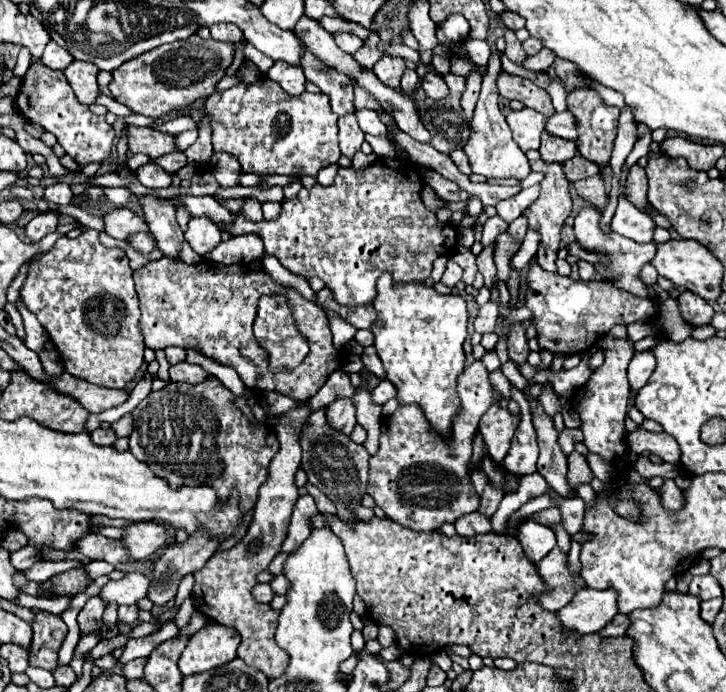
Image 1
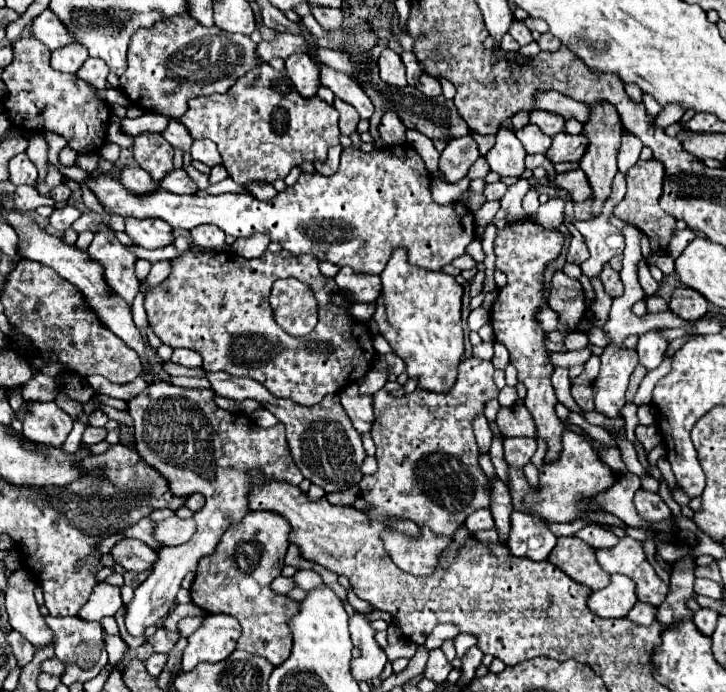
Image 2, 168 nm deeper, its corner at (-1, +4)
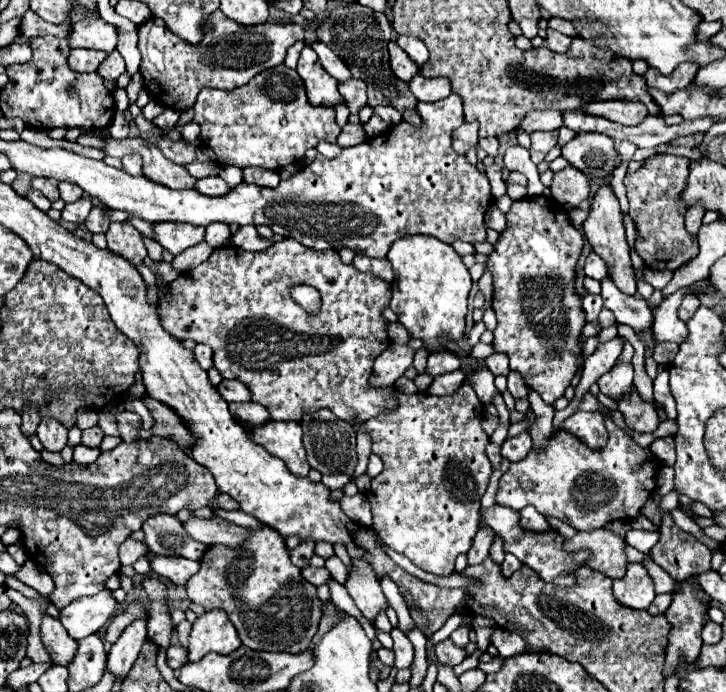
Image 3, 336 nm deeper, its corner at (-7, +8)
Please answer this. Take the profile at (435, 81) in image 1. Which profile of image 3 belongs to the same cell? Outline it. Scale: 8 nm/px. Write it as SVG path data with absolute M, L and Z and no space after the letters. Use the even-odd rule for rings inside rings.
M416 74L408 82L408 88L418 102L438 102L450 94L448 78L424 78L422 74Z

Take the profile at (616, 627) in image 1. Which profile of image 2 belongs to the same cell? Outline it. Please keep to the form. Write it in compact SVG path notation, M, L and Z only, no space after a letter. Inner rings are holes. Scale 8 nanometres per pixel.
M636 602L634 608L628 612L626 616L630 622L634 624L640 624L640 626L650 626L656 618L656 608L650 606L650 604L642 604L642 602Z

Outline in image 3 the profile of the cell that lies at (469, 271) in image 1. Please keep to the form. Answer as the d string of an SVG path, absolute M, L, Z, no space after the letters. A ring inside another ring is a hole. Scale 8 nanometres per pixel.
M485 270L483 276L478 281L478 286L486 300L493 298L493 278L488 270Z

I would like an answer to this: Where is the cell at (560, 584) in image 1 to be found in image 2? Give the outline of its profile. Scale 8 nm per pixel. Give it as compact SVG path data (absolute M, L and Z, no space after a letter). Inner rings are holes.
M558 538L558 544L548 556L548 562L568 574L574 582L592 588L592 592L606 588L610 574L606 574L594 556L594 550L580 538Z

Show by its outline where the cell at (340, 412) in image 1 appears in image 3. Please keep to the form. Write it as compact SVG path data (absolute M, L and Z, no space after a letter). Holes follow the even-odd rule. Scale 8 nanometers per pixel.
M390 344L374 362L374 374L370 378L370 384L392 386L412 366L412 360L414 360L414 350L410 346Z

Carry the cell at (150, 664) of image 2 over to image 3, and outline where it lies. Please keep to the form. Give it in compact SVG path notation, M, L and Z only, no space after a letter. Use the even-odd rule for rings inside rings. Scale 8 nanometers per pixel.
M170 646L166 650L166 664L172 668L172 670L178 670L182 668L182 664L188 662L188 654L186 654L186 648L184 646Z

